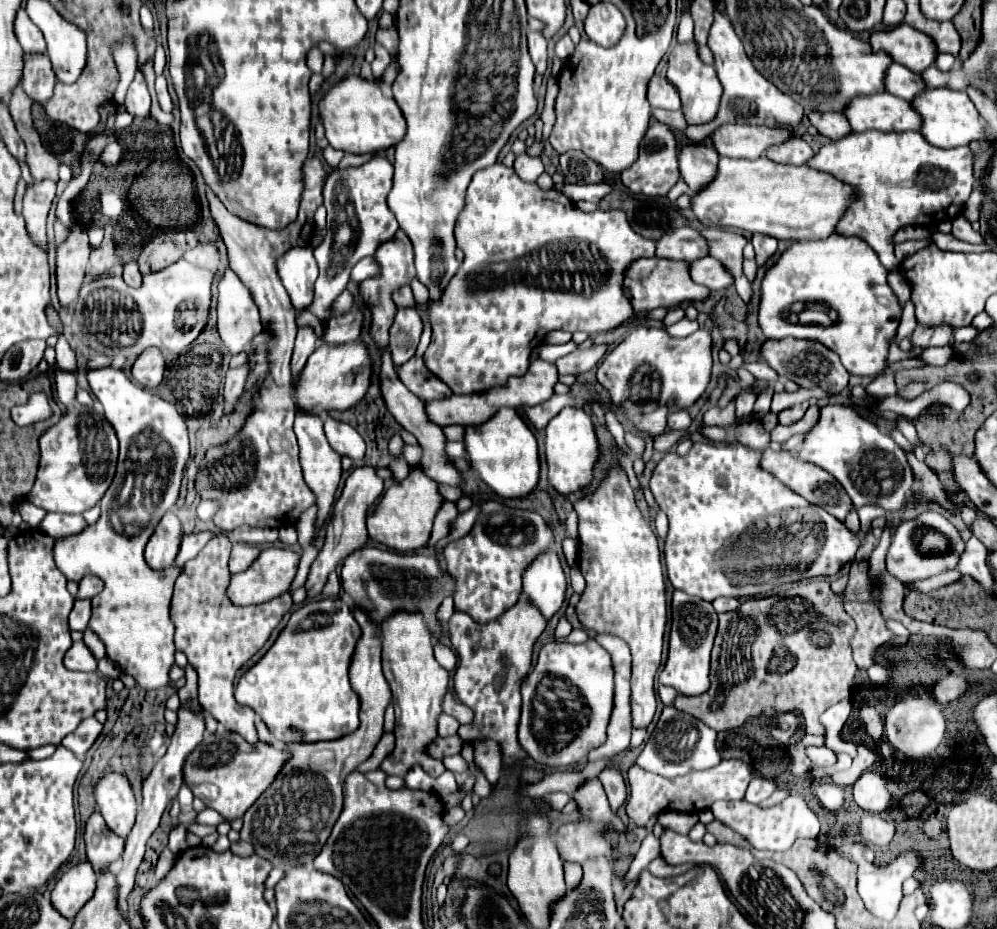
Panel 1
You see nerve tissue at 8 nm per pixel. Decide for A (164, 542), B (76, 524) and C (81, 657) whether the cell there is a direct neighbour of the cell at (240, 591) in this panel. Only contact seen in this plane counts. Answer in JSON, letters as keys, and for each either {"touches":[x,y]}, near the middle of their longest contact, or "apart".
{"A":"apart","B":"apart","C":"apart"}

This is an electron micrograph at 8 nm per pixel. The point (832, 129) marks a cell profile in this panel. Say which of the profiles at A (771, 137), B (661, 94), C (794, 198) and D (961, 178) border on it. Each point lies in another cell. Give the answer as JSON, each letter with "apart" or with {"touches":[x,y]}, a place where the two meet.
{"A":"apart","B":"apart","C":"apart","D":{"touches":[839,139]}}

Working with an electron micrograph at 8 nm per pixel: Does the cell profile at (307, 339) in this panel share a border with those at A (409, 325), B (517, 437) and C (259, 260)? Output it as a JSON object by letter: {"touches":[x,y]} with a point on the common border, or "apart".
{"A":"apart","B":"apart","C":{"touches":[291,358]}}

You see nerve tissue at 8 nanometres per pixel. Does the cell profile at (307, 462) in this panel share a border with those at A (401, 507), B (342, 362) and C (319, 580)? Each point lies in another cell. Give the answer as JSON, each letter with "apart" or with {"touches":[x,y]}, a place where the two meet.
{"A":"apart","B":{"touches":[310,412]},"C":{"touches":[330,512]}}

